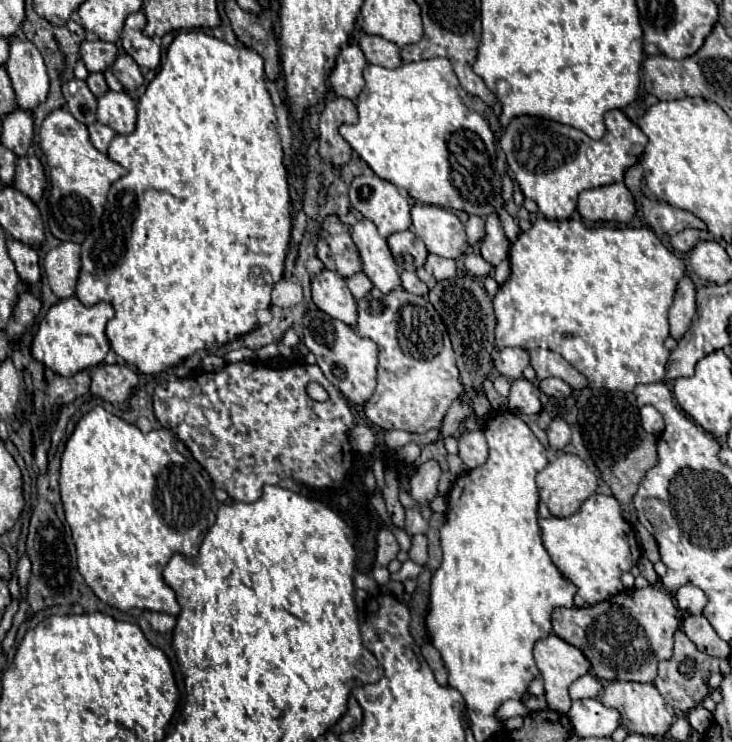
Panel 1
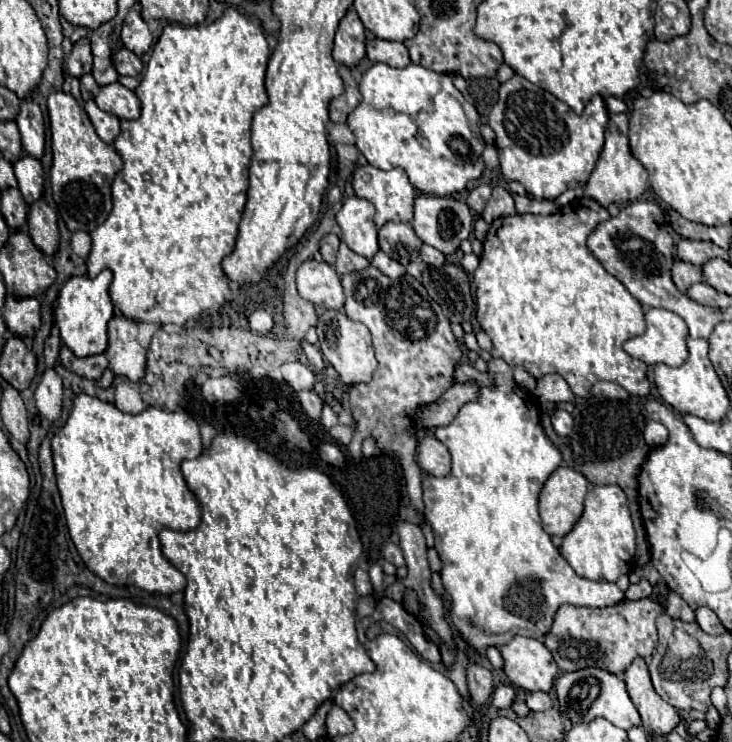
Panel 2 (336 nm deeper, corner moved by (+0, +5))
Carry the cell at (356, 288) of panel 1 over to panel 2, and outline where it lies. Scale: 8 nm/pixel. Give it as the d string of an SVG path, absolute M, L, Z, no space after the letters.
M343 242L339 246L339 252L337 252L337 262L335 262L335 270L339 276L345 276L345 274L351 274L351 272L357 272L357 270L363 270L365 266L369 266L369 260L351 252Z

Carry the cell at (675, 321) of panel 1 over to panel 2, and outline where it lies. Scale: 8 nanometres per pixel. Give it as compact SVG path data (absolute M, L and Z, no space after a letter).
M675 262L673 264L673 282L681 292L687 292L689 286L693 286L695 282L701 282L701 270L689 262Z

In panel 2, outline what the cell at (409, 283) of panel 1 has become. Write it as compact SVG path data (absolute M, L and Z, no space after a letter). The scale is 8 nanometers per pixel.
M377 252L373 258L371 258L371 264L375 266L375 268L379 268L385 276L389 276L389 278L393 278L393 280L397 280L397 278L401 278L403 274L405 274L405 266L401 266L399 262L393 262L387 254L383 254L383 252Z

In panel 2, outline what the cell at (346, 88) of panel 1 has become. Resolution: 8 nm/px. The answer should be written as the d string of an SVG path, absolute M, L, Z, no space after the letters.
M349 8L345 18L339 22L333 58L337 64L349 68L357 66L365 58L365 28L353 8Z

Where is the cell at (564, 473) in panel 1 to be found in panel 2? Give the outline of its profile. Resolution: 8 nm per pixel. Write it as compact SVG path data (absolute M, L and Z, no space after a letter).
M559 466L539 494L539 514L545 532L551 536L565 536L583 514L587 492L589 482L581 472Z

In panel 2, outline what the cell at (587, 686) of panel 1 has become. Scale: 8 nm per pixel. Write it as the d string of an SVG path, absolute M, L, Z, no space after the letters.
M529 692L525 704L527 704L529 710L533 710L533 712L553 708L553 700L551 700L551 696L549 696L547 692Z

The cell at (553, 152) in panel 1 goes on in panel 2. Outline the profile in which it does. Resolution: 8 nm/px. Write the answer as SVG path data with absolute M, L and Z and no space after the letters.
M519 74L501 84L499 100L489 112L505 182L521 182L527 194L537 200L555 200L567 188L579 188L587 182L601 154L607 122L609 112L601 96L593 96L583 114L575 114L567 104Z

